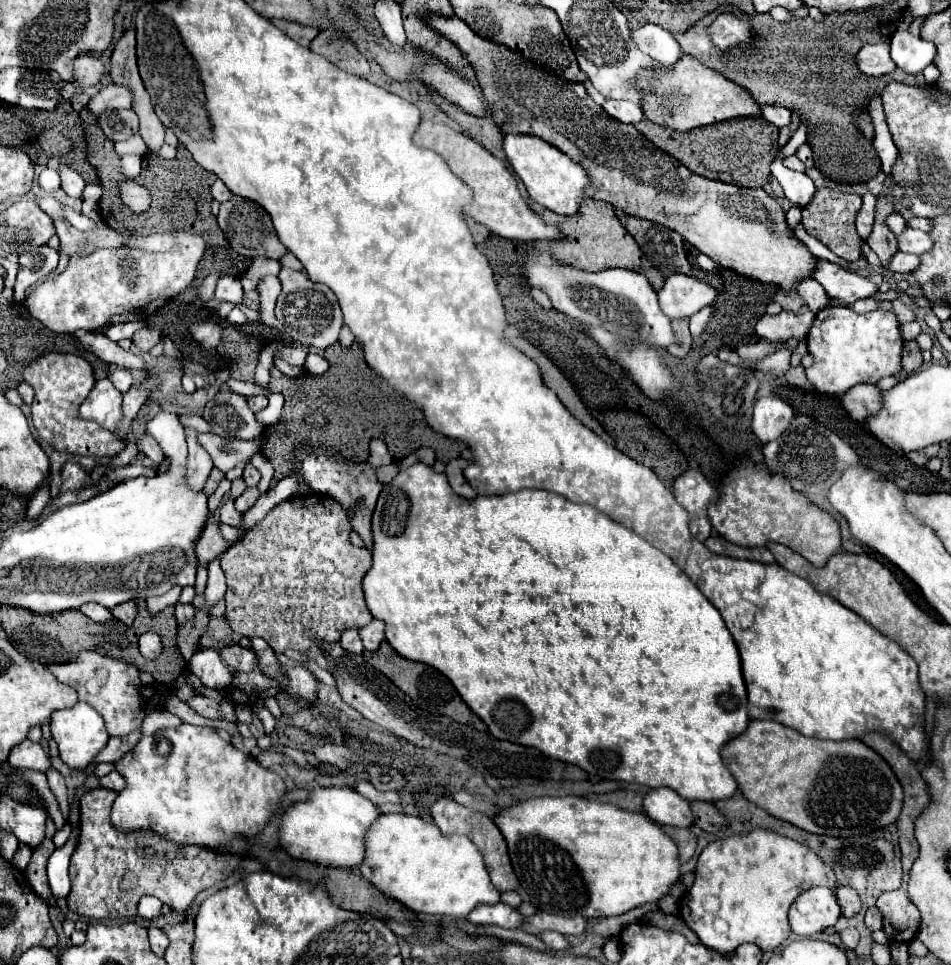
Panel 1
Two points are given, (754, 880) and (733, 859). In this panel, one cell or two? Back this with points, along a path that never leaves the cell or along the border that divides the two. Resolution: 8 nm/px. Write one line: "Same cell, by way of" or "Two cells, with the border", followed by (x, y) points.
Same cell, by way of (746, 885)

